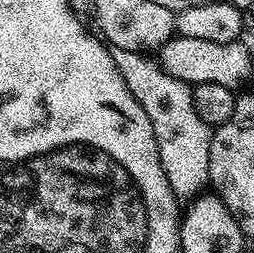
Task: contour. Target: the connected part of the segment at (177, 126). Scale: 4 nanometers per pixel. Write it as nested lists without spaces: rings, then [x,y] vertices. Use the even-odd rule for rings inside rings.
[[[114,49],[112,55],[115,68],[119,68],[131,96],[139,100],[143,112],[147,112],[147,120],[153,122],[159,160],[167,176],[167,184],[171,184],[178,199],[196,199],[209,186],[209,153],[213,130],[206,122],[199,120],[199,112],[195,112],[193,87],[171,76],[160,61],[148,53]]]

